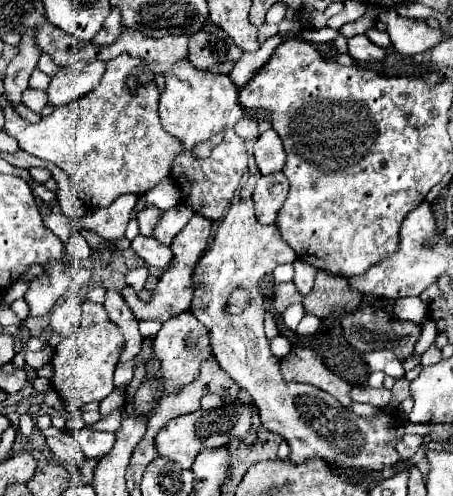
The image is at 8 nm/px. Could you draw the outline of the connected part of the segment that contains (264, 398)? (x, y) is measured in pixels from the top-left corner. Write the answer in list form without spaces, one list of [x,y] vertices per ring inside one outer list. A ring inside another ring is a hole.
[[[252,201],[234,203],[228,215],[220,221],[208,251],[194,269],[194,297],[190,309],[208,329],[212,353],[220,367],[230,375],[232,381],[252,395],[254,405],[260,411],[262,427],[280,435],[288,443],[292,463],[298,465],[310,457],[320,457],[338,469],[352,471],[382,471],[392,467],[400,461],[400,455],[390,441],[394,437],[402,437],[404,433],[428,435],[428,425],[416,425],[410,421],[402,423],[396,415],[384,413],[380,413],[374,423],[368,423],[318,387],[282,381],[280,363],[270,353],[262,325],[266,310],[264,296],[260,295],[258,285],[264,275],[272,273],[278,265],[294,263],[296,259],[296,251],[282,239],[276,225],[262,225],[256,221]],[[236,289],[246,289],[250,293],[250,303],[240,315],[226,311],[228,297]]]

